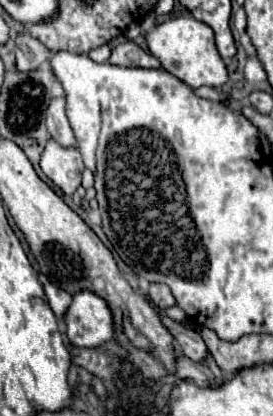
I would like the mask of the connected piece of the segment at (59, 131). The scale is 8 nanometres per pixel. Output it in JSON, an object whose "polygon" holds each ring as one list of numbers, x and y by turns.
{"polygon":[[53,99,47,109,47,129,51,139,57,141,61,147,75,147,75,135,65,115,65,99]]}

